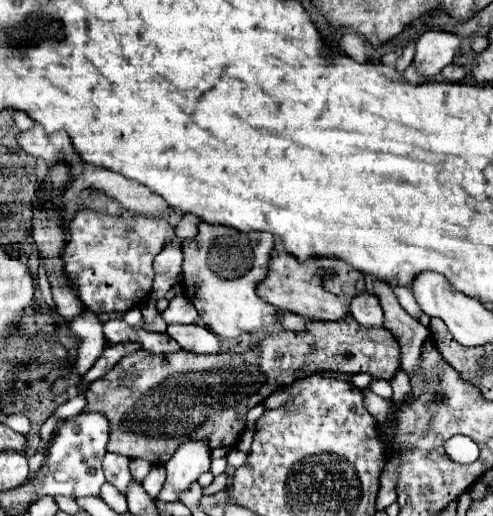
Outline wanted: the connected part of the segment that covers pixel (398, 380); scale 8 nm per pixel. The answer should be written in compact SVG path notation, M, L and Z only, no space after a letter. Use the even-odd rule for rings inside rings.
M400 367L400 371L396 371L396 375L392 377L390 383L392 383L392 389L394 389L394 397L392 397L392 399L394 399L396 403L400 403L400 401L404 401L404 399L406 399L406 401L410 399L410 397L408 397L408 395L412 395L412 393L410 393L410 377L404 375L404 369L402 369L402 367Z

